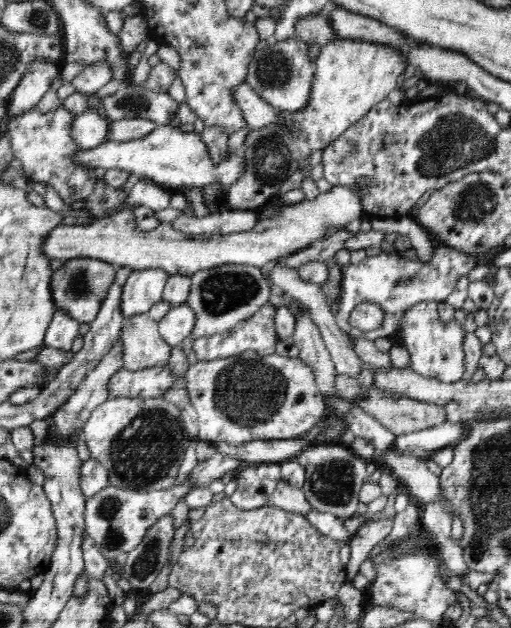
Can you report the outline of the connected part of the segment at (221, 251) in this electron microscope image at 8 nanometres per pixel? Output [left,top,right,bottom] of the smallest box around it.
[43,185,366,276]

